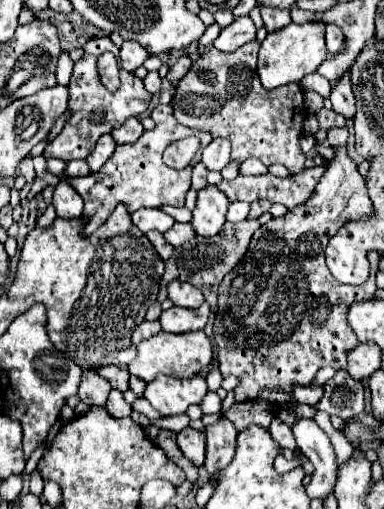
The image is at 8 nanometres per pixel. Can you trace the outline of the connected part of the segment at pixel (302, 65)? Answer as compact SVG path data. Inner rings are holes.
M306 22L306 24L288 24L286 28L280 28L276 32L270 32L258 52L258 76L260 82L272 90L290 82L300 82L306 74L316 72L318 66L326 60L326 42L324 42L324 30L326 24L318 22Z

